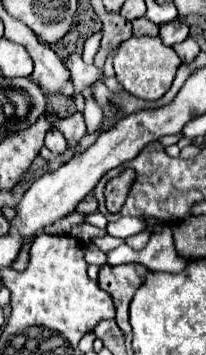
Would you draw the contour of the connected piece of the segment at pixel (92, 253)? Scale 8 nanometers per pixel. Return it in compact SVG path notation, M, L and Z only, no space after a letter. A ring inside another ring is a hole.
M84 243L82 249L84 258L88 264L95 264L99 267L108 264L106 254L99 250L94 244Z

